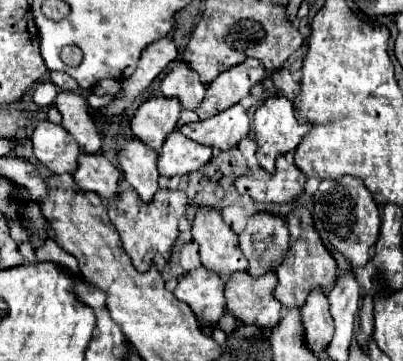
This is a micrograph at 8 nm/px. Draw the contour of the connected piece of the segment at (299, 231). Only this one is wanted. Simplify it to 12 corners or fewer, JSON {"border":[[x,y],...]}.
{"border":[[305,207],[289,213],[289,251],[275,271],[273,297],[305,305],[329,293],[337,265]]}

